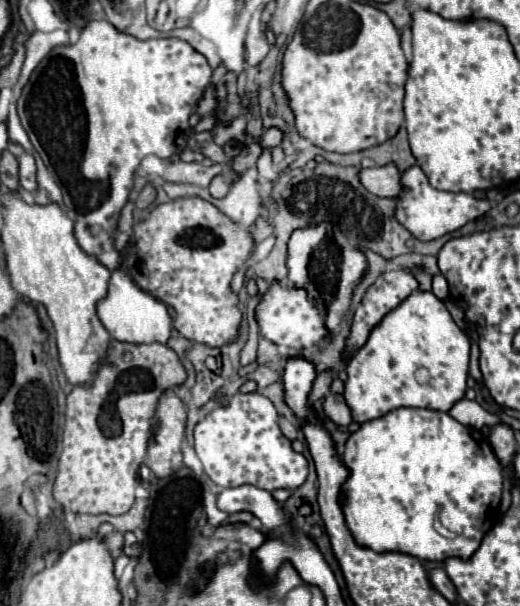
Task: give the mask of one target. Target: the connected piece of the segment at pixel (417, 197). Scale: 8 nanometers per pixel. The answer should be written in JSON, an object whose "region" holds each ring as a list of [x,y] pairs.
{"region":[[[417,164],[403,172],[401,186],[403,186],[403,194],[397,198],[395,216],[419,240],[435,240],[435,238],[441,238],[441,236],[445,236],[449,232],[455,232],[461,226],[465,226],[469,220],[481,218],[491,208],[491,202],[487,198],[477,200],[475,196],[471,196],[467,192],[441,192],[441,190],[435,190]]]}

